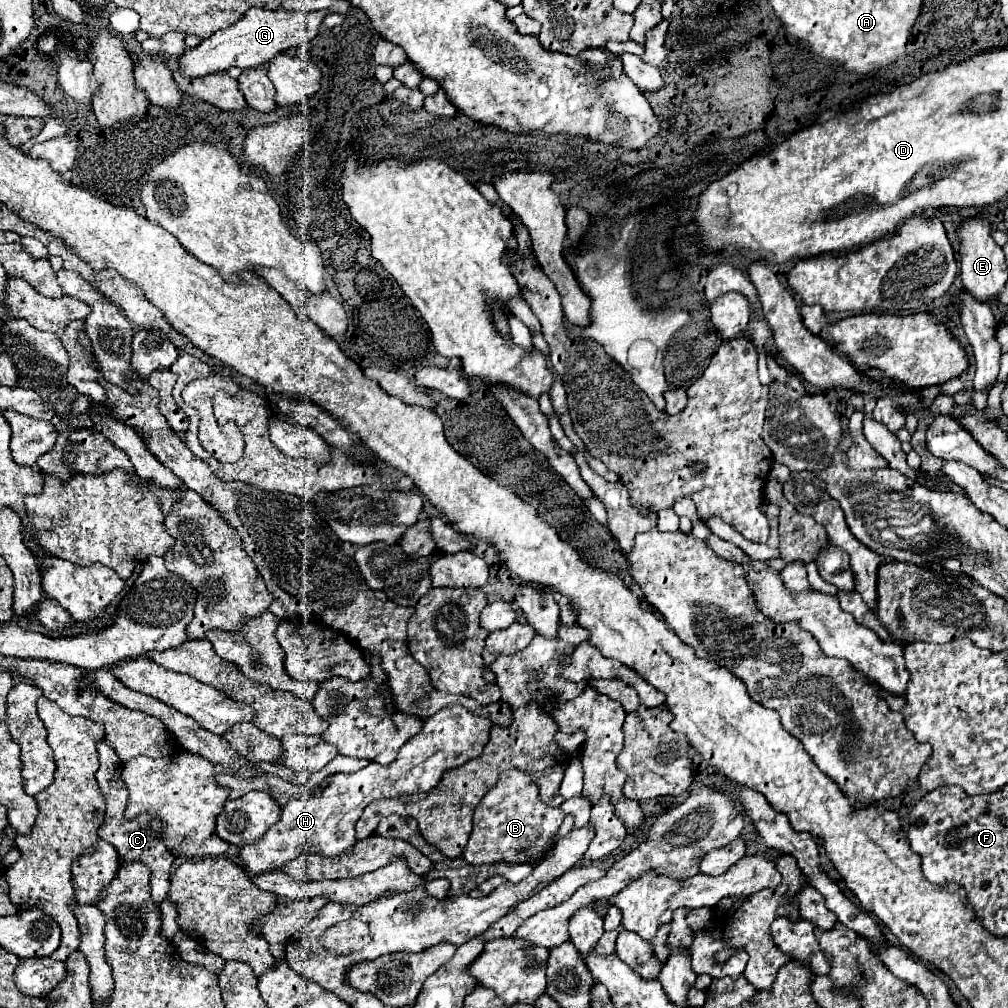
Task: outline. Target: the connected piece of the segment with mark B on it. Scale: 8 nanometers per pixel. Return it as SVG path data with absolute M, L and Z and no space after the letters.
M506 770L474 810L474 828L462 856L468 864L490 864L496 860L538 864L552 846L552 836L562 820L560 808L550 808L538 798L538 788L528 774Z

